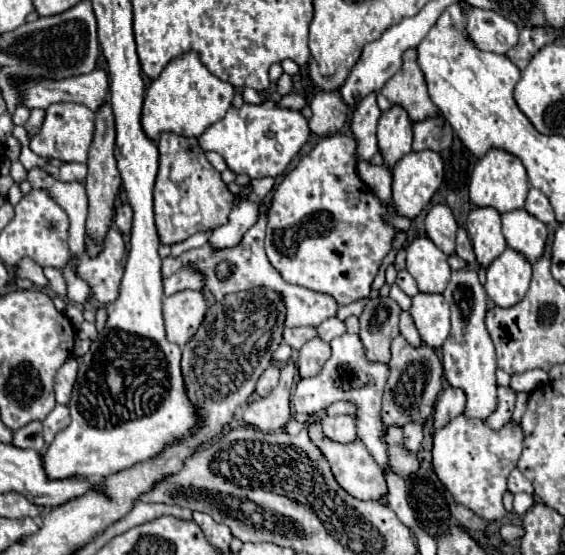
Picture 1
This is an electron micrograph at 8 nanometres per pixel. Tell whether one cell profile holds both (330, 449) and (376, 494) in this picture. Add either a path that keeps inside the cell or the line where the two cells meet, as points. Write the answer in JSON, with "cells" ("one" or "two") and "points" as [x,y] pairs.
{"cells":"one","points":[[371,490]]}

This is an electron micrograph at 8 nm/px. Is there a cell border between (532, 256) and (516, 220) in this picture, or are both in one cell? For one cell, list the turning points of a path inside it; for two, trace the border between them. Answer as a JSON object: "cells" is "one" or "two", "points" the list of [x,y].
{"cells":"one","points":[[532,244]]}

